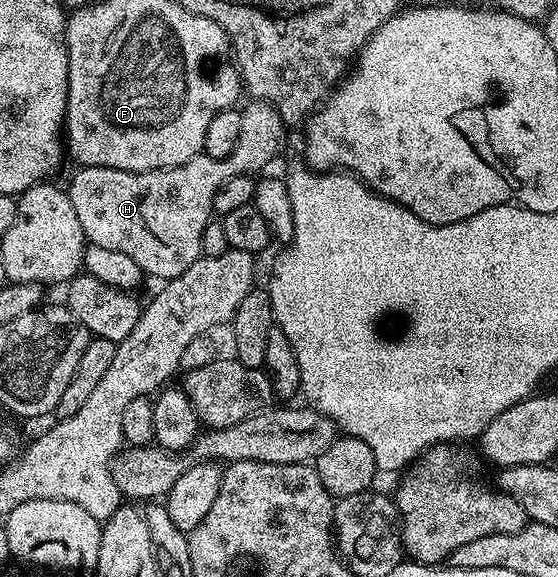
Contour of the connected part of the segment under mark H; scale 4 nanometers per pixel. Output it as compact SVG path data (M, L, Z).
M250 100L248 104L241 109L243 123L239 126L235 151L223 159L211 159L202 151L179 167L142 173L90 165L78 168L78 173L67 184L67 192L71 207L75 207L75 215L79 218L79 227L83 227L85 232L86 242L99 247L111 247L111 251L123 251L123 255L128 255L130 259L135 259L135 263L139 263L142 274L149 276L150 273L153 277L161 277L160 279L183 275L183 271L187 271L187 267L191 267L191 263L203 255L205 229L211 220L213 200L225 178L260 174L265 171L260 169L267 168L281 149L281 140L285 137L287 126L279 111L262 101Z

